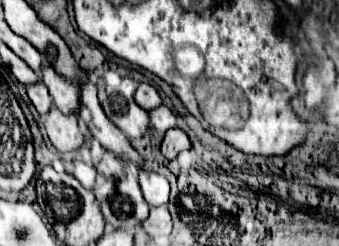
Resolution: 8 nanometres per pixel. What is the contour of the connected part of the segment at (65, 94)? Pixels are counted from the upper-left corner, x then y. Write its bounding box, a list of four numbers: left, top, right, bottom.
[42,45,80,115]

